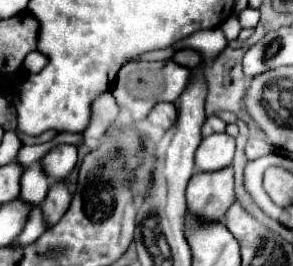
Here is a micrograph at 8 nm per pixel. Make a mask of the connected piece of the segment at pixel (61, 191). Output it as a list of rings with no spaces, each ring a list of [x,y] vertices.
[[[53,183],[43,205],[41,205],[47,227],[57,225],[61,215],[67,211],[69,203],[71,203],[71,193],[67,191],[67,185],[65,183]]]

